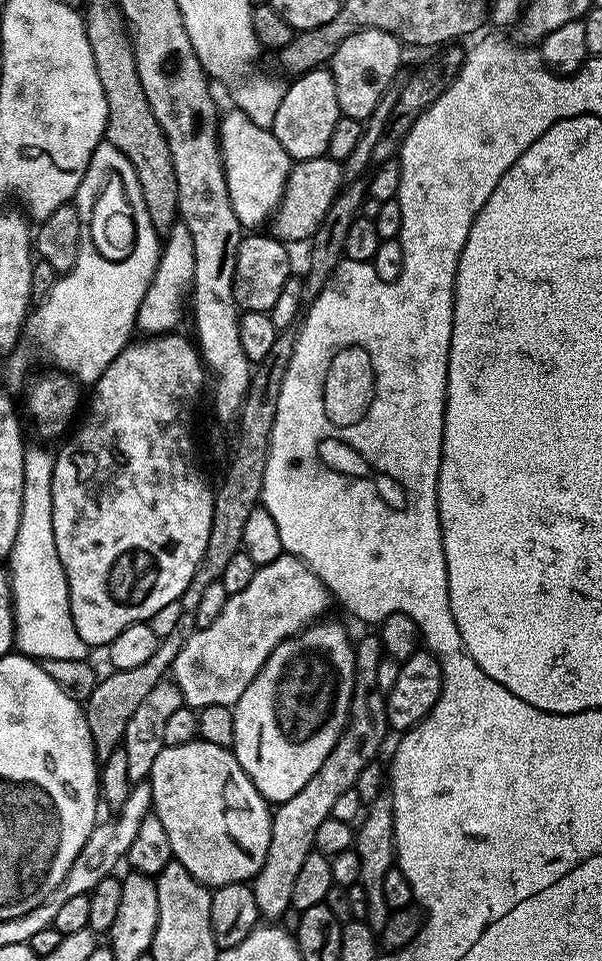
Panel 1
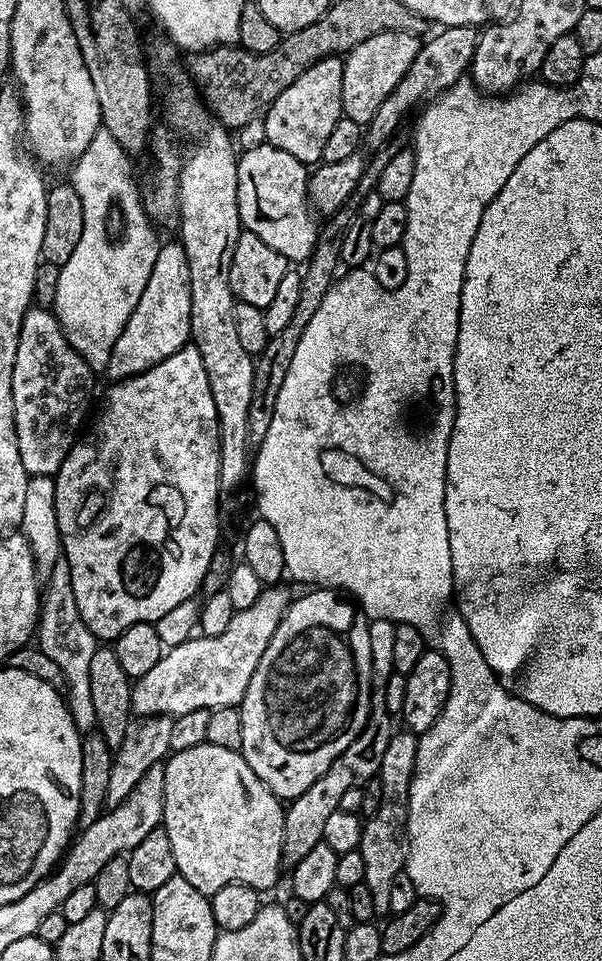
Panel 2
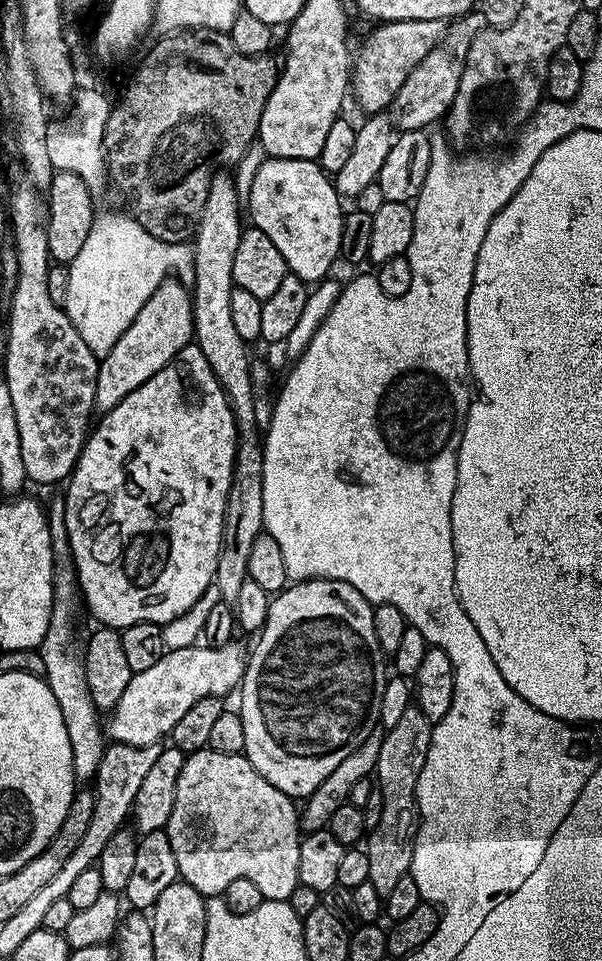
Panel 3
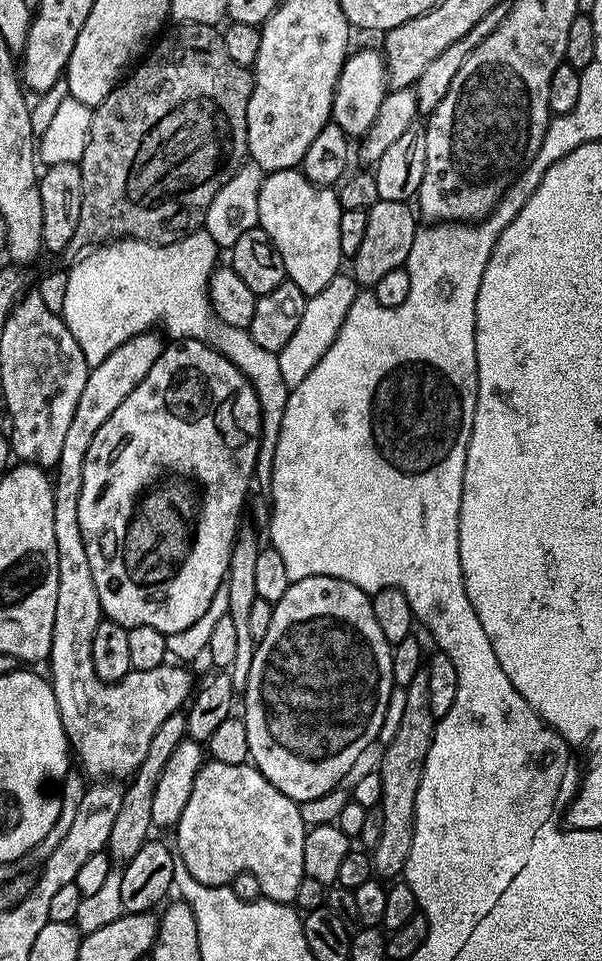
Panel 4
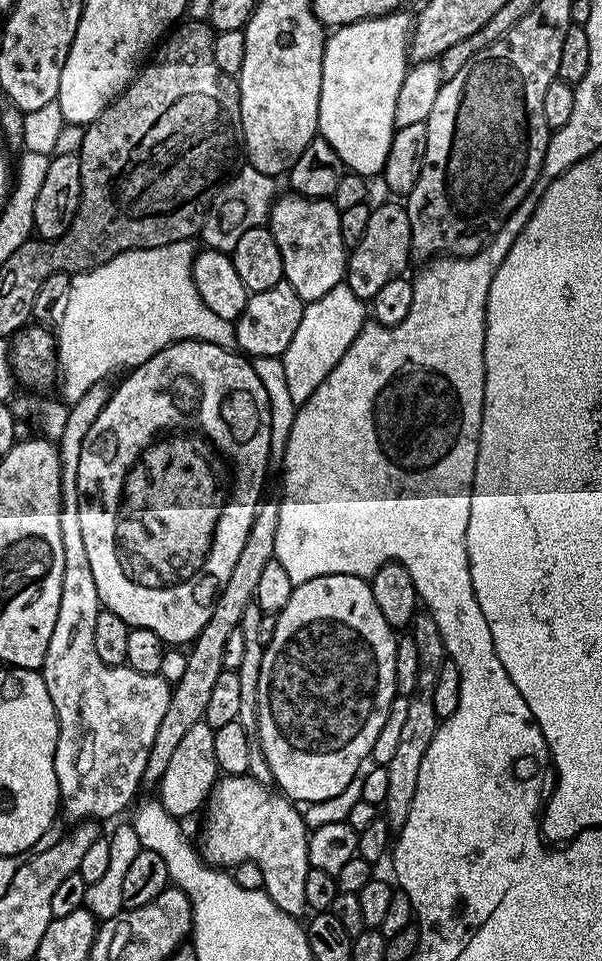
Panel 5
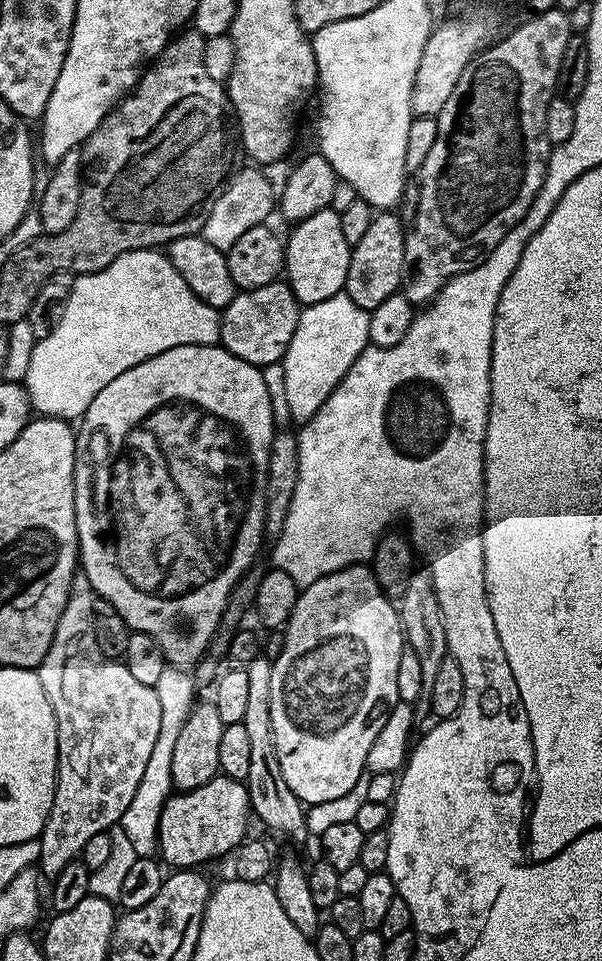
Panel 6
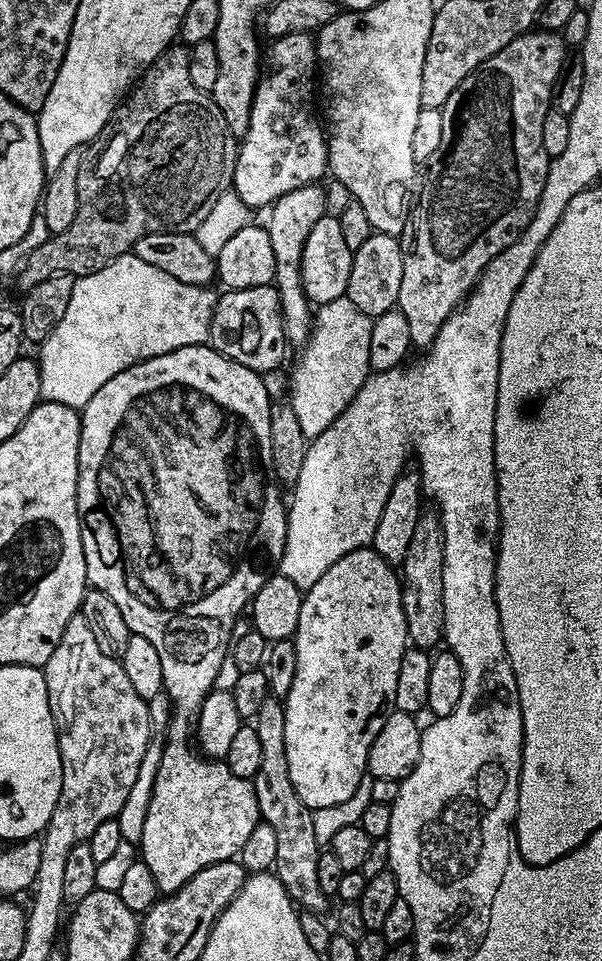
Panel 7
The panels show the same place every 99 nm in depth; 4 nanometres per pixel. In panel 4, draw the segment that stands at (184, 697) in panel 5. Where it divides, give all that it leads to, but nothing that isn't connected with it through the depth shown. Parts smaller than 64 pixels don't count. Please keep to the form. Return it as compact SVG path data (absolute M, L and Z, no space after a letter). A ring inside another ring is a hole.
M178 711L170 714L170 718L166 718L166 722L162 722L162 726L158 726L154 738L150 738L150 747L146 750L146 758L142 758L142 762L127 781L122 794L122 806L118 809L114 826L110 830L106 851L117 865L128 864L130 858L134 858L134 854L138 854L138 850L142 850L144 843L153 835L154 790L158 790L158 778L162 778L162 770L166 766L166 762L170 762L170 754L174 754L178 742L185 740L187 735L188 717L183 711Z

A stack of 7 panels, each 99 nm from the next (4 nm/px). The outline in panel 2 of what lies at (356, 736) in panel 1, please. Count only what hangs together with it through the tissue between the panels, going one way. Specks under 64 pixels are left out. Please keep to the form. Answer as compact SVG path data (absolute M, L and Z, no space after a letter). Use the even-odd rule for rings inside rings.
M372 618L368 621L368 629L370 630L370 666L372 667L372 705L370 714L366 718L366 726L362 734L358 734L358 738L354 738L354 742L350 742L350 746L346 746L346 750L342 750L338 758L334 758L330 770L326 770L326 774L322 774L322 778L318 778L318 782L314 782L310 790L295 796L285 807L284 833L282 834L285 865L291 866L302 862L302 857L313 846L318 846L322 842L324 825L330 819L330 814L334 814L334 810L338 808L342 794L351 787L363 786L369 780L379 777L382 758L386 755L386 746L390 746L390 738L394 731L394 725L392 725L394 714L386 710L386 682L394 666L396 624L391 620Z

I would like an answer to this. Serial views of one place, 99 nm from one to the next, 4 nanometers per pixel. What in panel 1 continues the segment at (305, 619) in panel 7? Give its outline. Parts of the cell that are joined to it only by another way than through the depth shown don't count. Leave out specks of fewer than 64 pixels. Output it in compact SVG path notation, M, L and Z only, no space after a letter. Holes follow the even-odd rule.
M321 619L319 622L310 625L309 628L303 628L297 636L292 636L280 643L272 651L270 658L266 658L262 670L258 670L258 674L252 679L250 686L246 686L246 690L242 690L238 702L232 708L234 714L234 742L231 749L235 752L242 770L246 770L246 774L252 779L257 790L262 793L265 800L276 806L294 798L294 794L298 794L298 790L302 790L302 786L306 786L306 782L310 782L310 778L314 778L314 774L318 774L322 762L326 762L326 754L330 754L330 750L334 750L338 738L348 726L348 711L352 705L354 678L356 677L356 646L353 637L348 637L347 630L338 621L328 619Z

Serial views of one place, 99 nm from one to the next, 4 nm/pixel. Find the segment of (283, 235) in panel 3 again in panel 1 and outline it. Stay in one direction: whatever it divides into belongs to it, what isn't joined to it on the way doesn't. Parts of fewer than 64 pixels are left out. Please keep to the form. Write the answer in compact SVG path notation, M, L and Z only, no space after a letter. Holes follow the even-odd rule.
M231 111L219 117L226 190L230 190L230 206L234 206L241 229L256 230L259 224L267 225L276 213L294 161L282 150L282 142L274 138L271 128L254 126L244 112Z

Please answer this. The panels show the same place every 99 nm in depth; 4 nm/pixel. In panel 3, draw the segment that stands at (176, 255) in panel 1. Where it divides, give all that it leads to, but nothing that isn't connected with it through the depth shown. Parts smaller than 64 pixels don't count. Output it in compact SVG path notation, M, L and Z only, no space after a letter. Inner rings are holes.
M167 278L138 312L130 326L114 342L114 350L99 361L97 370L97 392L95 411L103 414L109 412L126 394L138 390L142 382L146 382L162 366L175 358L178 350L182 350L193 339L192 335L192 299L187 287L179 279Z

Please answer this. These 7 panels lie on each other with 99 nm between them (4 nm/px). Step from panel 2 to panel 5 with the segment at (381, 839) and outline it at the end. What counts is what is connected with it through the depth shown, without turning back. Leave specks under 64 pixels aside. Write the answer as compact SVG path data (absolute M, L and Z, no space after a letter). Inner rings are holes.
M421 611L410 625L410 634L414 638L414 646L418 646L418 682L411 696L407 697L406 723L402 726L394 758L390 758L386 765L390 774L390 786L386 789L382 812L392 830L402 827L410 814L410 806L418 790L418 770L422 766L422 758L426 758L426 750L430 750L430 742L434 742L434 734L441 721L434 714L434 682L438 678L438 670L442 670L446 653L442 634L438 634L438 622L434 622L428 611Z

